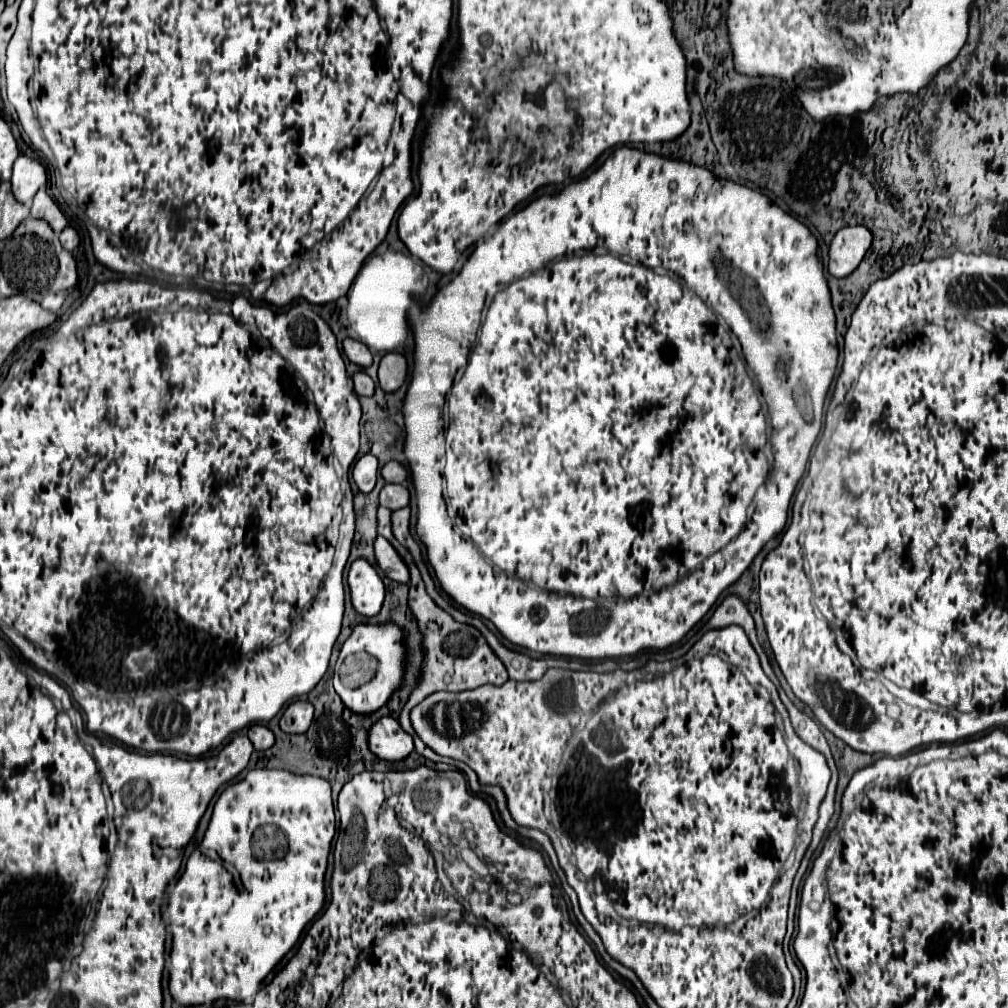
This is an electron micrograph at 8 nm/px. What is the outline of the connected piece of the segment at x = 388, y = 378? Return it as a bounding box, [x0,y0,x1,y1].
[379,353,407,391]

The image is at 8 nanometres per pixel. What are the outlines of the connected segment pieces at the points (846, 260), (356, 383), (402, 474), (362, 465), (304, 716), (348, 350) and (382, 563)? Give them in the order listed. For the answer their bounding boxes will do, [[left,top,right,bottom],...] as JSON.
[[829,225,873,277],[351,371,375,395],[381,461,407,483],[353,455,379,493],[279,699,313,733],[343,337,373,369],[375,537,409,583]]

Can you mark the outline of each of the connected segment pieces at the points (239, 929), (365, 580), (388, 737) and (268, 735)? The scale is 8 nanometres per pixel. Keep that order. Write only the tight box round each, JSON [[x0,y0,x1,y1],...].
[[163,769,336,1005],[347,559,385,617],[369,717,413,761],[249,725,275,749]]

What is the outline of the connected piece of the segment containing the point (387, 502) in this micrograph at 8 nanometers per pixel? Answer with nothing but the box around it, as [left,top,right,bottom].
[379,485,409,511]

